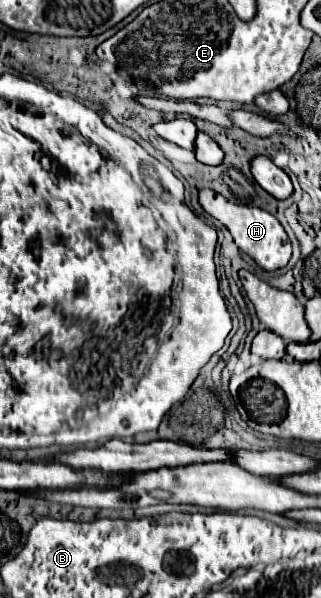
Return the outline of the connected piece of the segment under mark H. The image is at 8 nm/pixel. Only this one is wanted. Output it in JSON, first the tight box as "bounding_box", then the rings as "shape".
{"bounding_box":[198,189,292,271],"shape":[[[200,189],[198,201],[206,213],[210,213],[214,219],[218,219],[232,233],[234,243],[246,255],[250,255],[264,271],[276,271],[280,267],[286,267],[286,263],[290,261],[290,255],[292,255],[292,245],[288,241],[284,227],[280,225],[280,221],[274,215],[270,215],[268,211],[258,209],[258,207],[246,207],[242,203],[232,203],[232,201],[224,199],[222,195],[214,193],[212,189]]]}

